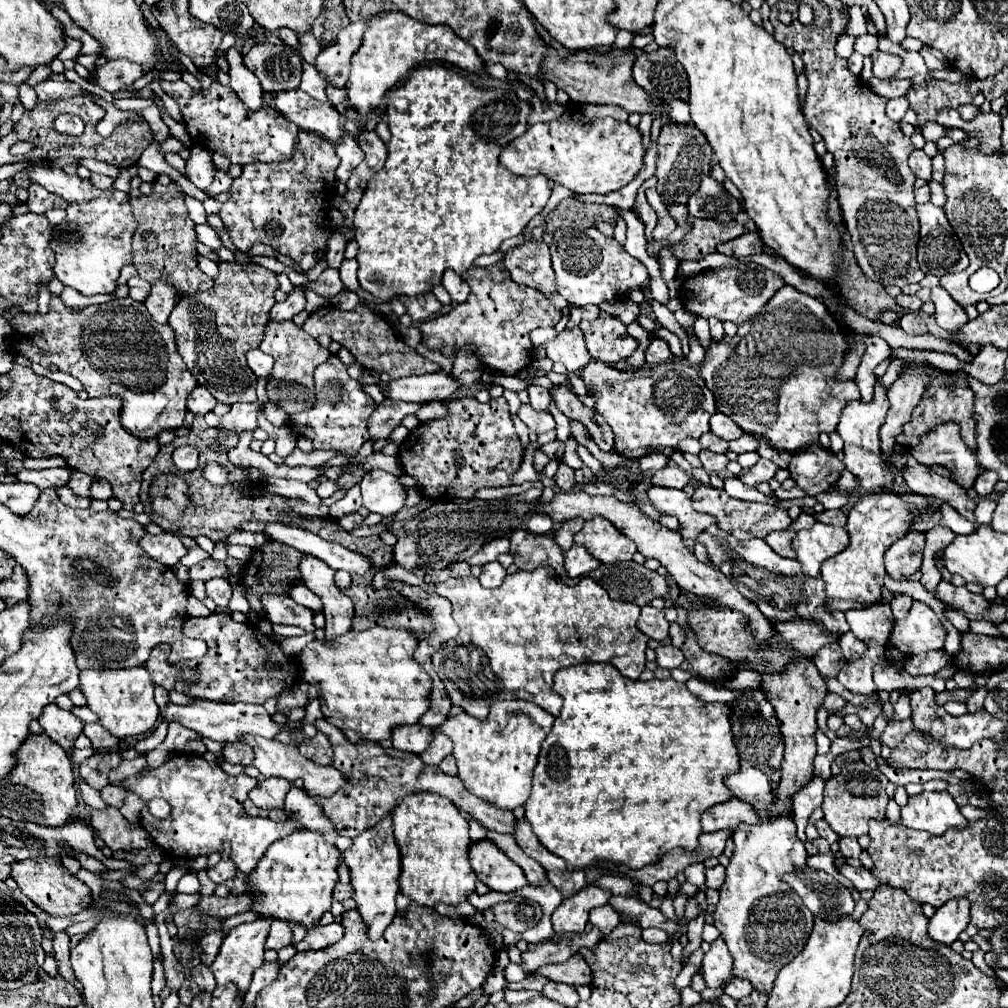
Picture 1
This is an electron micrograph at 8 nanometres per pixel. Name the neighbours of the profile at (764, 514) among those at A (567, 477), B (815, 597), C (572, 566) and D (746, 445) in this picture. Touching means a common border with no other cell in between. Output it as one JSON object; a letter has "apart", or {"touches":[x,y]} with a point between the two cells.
{"A":"apart","B":{"touches":[735,536]},"C":"apart","D":"apart"}

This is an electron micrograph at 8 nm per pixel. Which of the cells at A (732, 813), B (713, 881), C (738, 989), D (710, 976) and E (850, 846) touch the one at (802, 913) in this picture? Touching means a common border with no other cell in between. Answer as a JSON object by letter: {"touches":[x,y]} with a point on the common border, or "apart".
{"A":{"touches":[748,824]},"B":{"touches":[723,880]},"C":{"touches":[745,979]},"D":{"touches":[729,953]},"E":"apart"}

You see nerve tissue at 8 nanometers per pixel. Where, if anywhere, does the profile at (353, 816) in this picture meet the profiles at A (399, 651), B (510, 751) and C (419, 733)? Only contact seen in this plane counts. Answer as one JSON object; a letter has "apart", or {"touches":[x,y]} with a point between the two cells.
{"A":{"touches":[345,735]},"B":{"touches":[479,797]},"C":{"touches":[411,752]}}

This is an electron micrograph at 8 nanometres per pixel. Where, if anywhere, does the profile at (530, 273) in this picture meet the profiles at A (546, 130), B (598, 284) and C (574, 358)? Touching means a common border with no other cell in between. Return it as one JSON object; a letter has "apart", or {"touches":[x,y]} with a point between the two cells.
{"A":"apart","B":{"touches":[552,269]},"C":"apart"}

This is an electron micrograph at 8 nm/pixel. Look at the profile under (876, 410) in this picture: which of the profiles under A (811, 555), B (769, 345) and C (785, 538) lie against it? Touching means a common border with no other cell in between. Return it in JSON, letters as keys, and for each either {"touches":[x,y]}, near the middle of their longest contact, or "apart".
{"A":"apart","B":{"touches":[842,409]},"C":"apart"}

